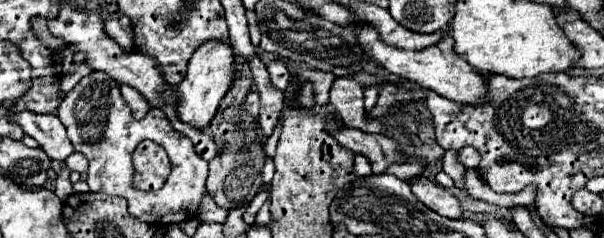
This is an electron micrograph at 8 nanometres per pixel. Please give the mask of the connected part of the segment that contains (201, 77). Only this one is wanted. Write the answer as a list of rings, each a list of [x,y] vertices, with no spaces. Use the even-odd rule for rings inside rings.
[[[206,42],[198,48],[198,52],[192,56],[192,60],[188,62],[188,72],[184,76],[184,80],[178,86],[178,118],[186,124],[190,124],[192,128],[204,130],[210,120],[214,118],[220,100],[224,98],[224,94],[228,92],[232,78],[234,78],[234,58],[232,58],[232,48],[222,44],[222,42]]]

